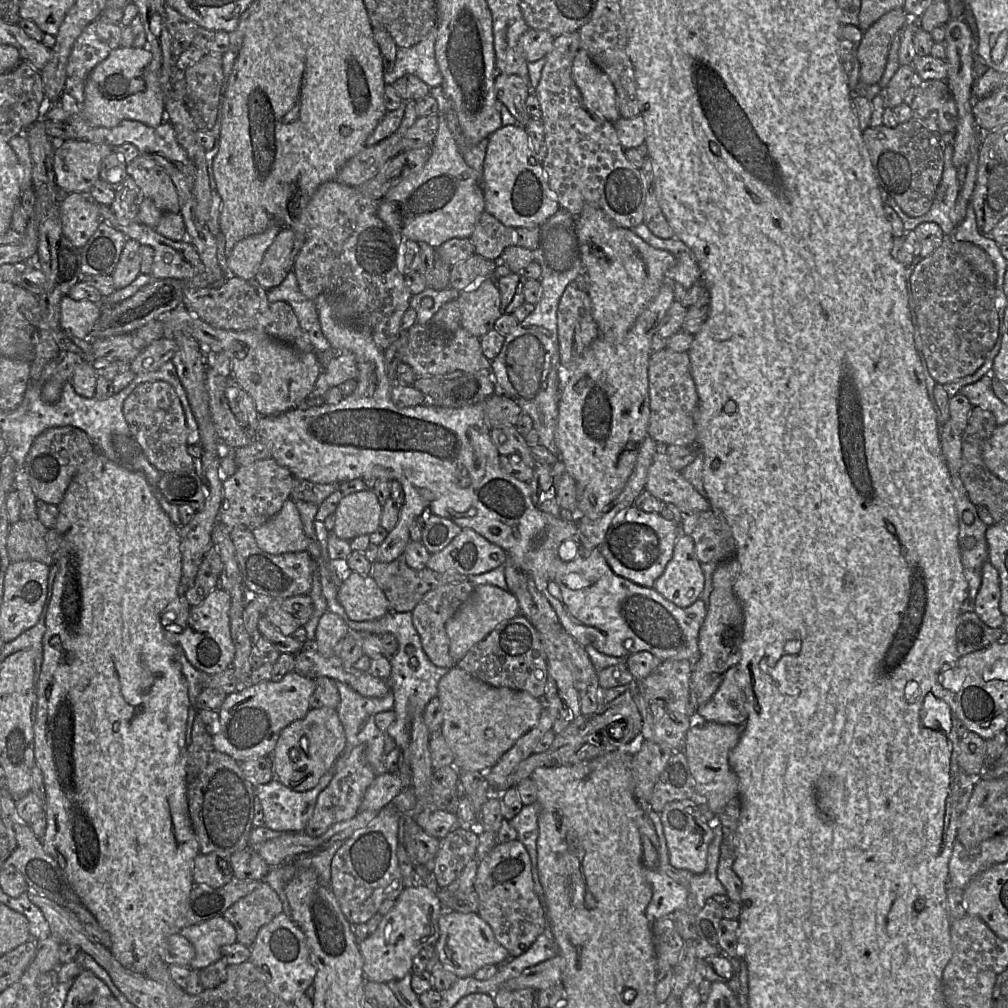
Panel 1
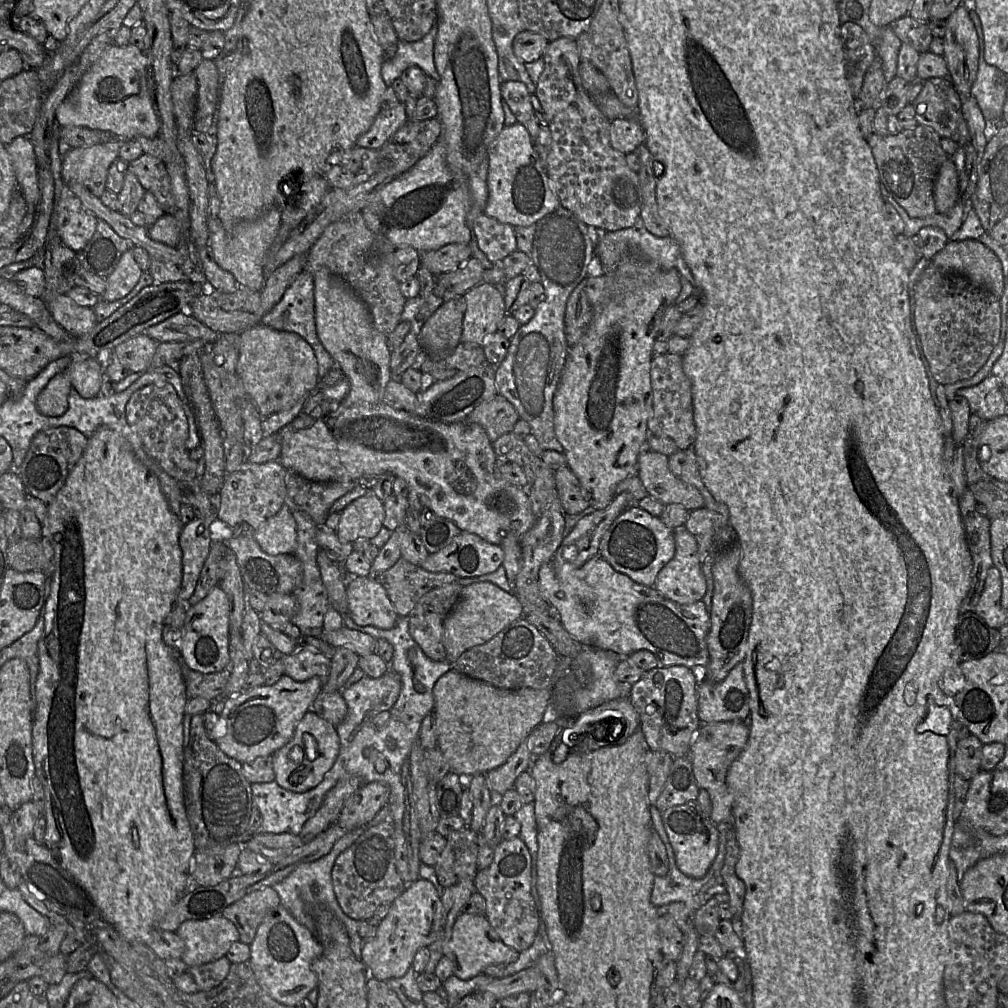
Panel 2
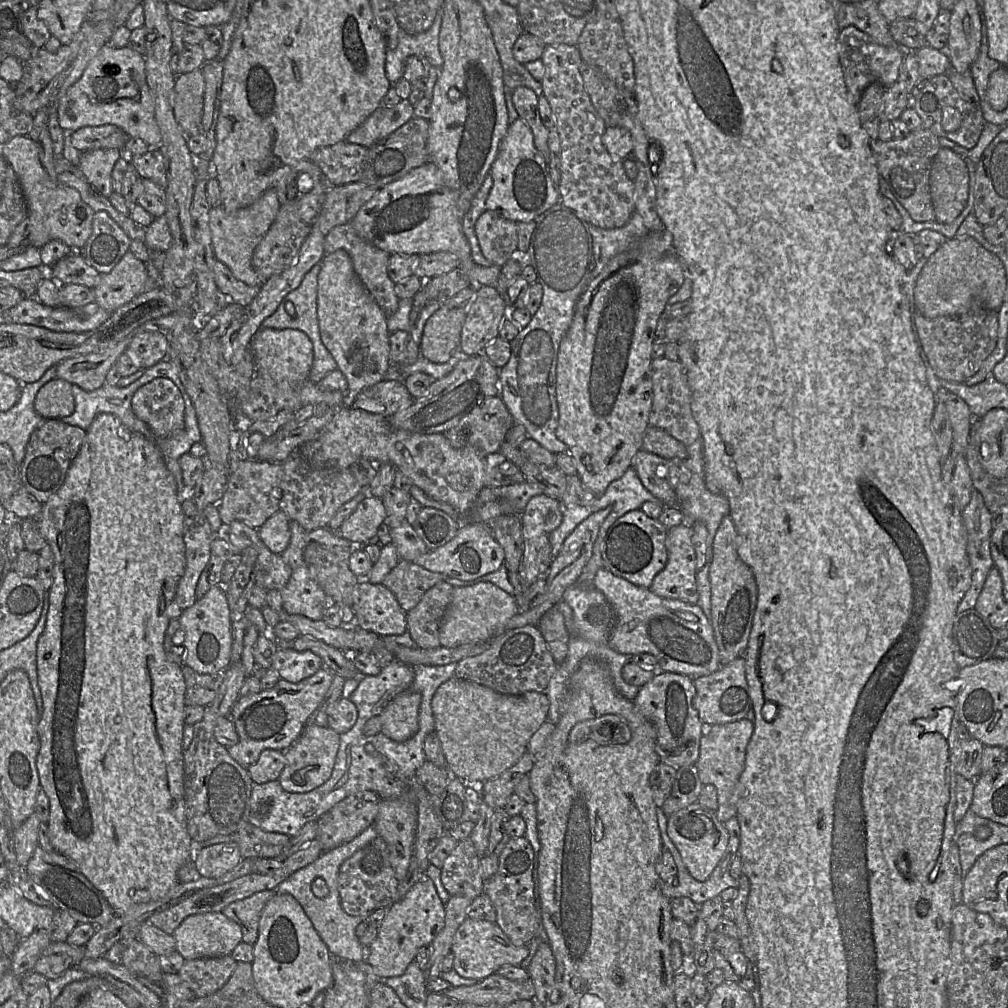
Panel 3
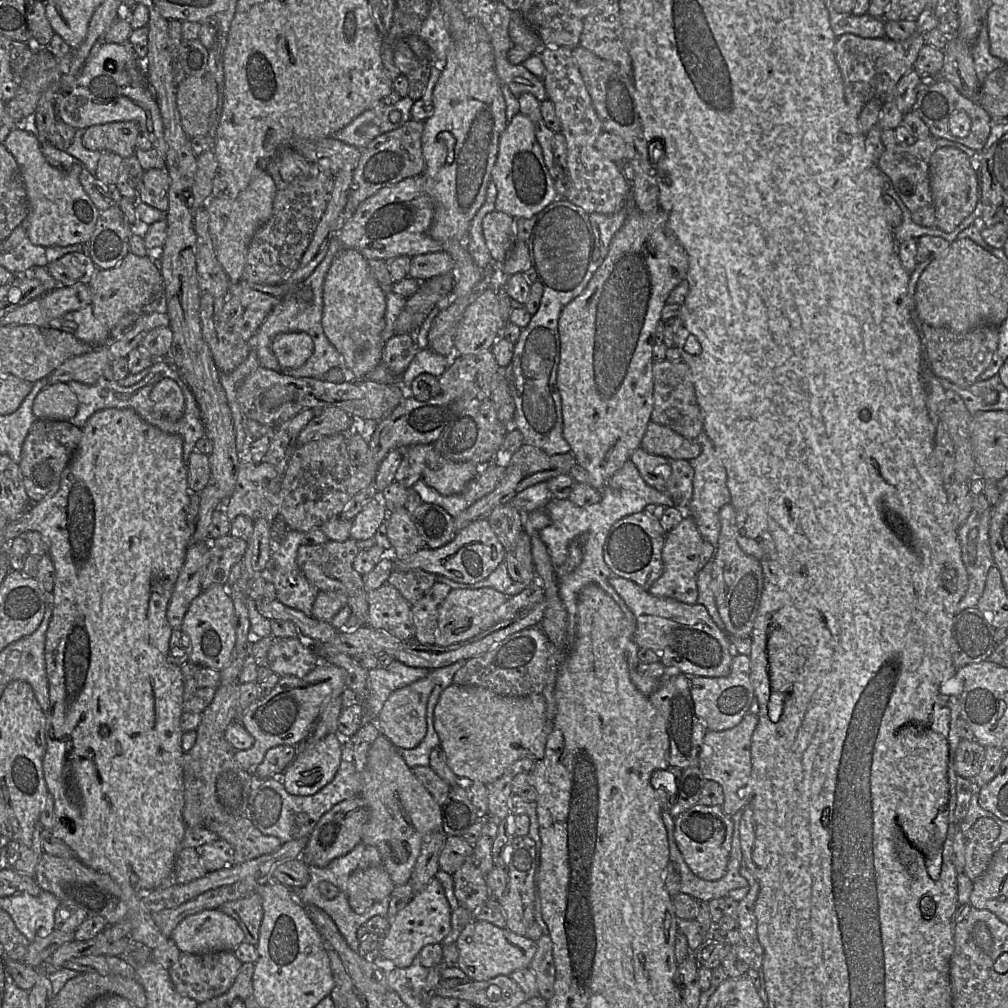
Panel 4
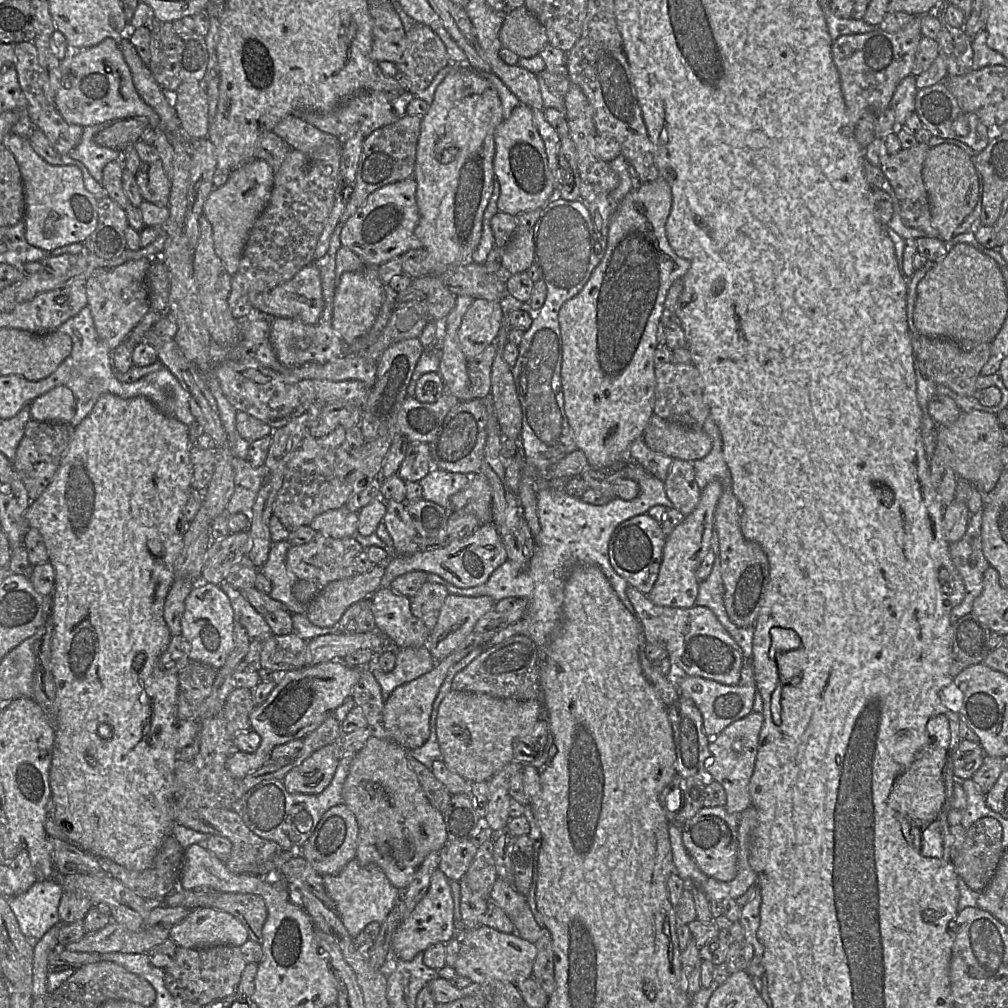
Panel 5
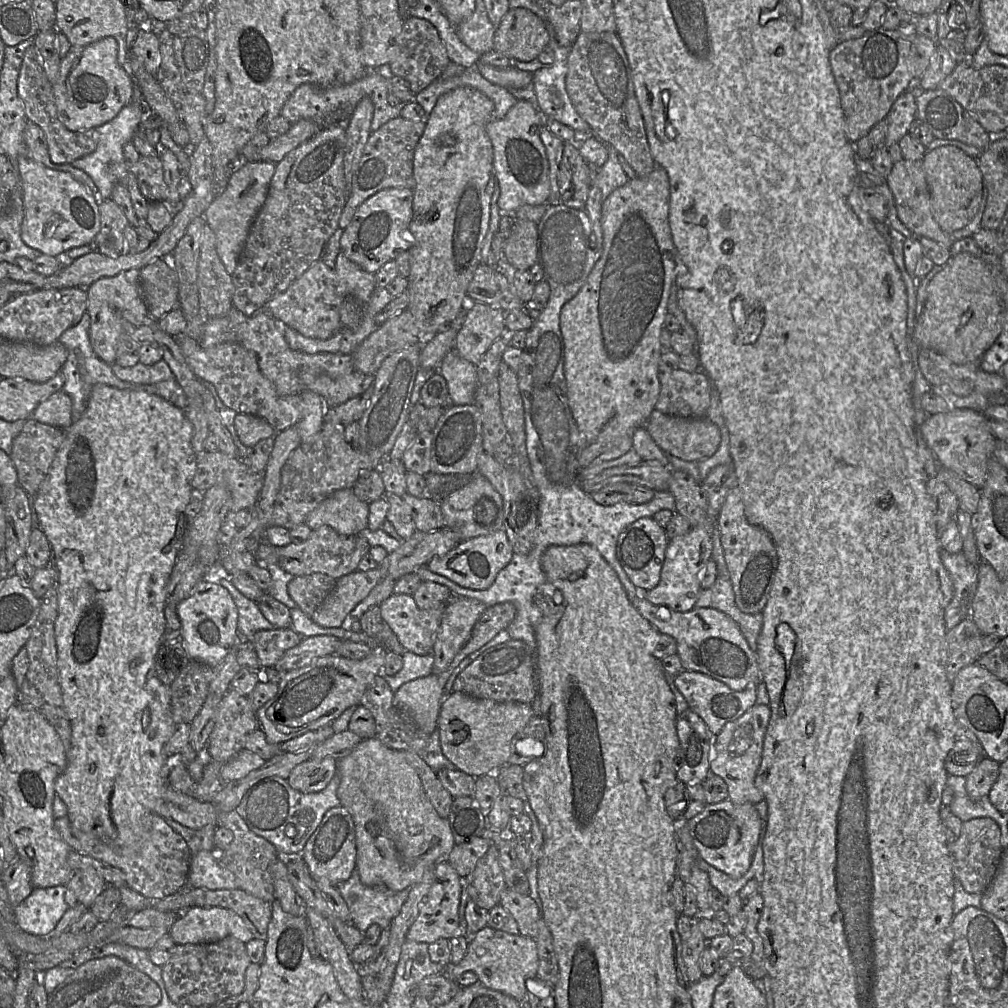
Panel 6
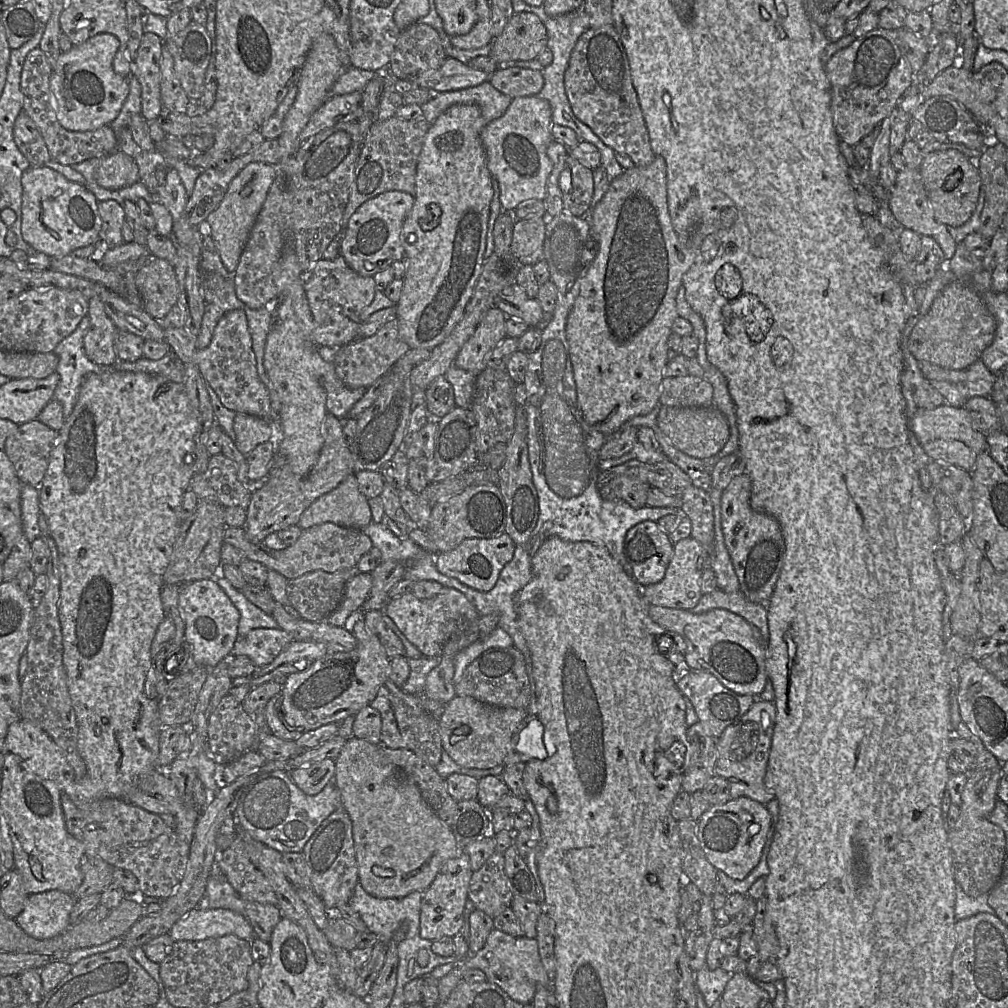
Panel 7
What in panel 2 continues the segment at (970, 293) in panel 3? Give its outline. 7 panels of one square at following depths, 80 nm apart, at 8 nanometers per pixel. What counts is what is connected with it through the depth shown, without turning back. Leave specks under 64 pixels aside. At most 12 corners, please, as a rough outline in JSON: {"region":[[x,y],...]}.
{"region":[[975,239],[949,240],[930,263],[997,297],[1002,263]]}

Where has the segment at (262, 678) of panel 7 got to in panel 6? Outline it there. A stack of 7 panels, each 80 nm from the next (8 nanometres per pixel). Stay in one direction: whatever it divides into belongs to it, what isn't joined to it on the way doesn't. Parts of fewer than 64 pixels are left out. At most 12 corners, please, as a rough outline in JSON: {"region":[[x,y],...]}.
{"region":[[330,635],[302,638],[274,666],[301,669],[336,654],[342,640]]}

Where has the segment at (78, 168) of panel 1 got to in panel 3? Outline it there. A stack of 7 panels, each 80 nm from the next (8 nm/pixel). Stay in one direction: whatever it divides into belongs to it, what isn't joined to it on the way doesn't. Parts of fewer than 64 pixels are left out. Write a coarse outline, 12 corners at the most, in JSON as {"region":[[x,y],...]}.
{"region":[[115,148],[85,151],[77,166],[108,198],[112,170],[123,154]]}

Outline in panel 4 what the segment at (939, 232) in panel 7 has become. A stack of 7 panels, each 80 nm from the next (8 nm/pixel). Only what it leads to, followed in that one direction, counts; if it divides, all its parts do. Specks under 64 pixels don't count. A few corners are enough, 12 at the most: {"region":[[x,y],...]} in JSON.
{"region":[[934,138],[886,148],[876,161],[912,221],[935,226]]}

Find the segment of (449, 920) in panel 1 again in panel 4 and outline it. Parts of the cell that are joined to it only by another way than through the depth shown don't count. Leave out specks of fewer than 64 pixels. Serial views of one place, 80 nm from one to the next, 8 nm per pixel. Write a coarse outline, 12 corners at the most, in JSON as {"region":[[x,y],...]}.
{"region":[[471,921],[456,945],[470,981],[529,969],[536,942]]}

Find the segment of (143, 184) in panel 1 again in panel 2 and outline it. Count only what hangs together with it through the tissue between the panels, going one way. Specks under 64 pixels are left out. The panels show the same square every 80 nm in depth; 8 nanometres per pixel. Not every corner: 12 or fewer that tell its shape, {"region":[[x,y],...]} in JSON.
{"region":[[144,153],[127,171],[154,195],[165,213],[174,196],[166,164]]}

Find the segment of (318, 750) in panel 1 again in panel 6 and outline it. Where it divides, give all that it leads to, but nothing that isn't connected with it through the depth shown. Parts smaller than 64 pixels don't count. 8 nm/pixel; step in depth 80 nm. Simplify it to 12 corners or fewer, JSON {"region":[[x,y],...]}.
{"region":[[309,758],[287,781],[302,793],[323,790],[337,773],[337,760]]}

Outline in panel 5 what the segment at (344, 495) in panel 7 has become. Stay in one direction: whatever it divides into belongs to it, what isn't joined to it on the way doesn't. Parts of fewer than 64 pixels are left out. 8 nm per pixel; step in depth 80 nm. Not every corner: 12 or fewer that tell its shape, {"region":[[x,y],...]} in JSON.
{"region":[[343,506],[309,526],[334,539],[357,532],[358,513]]}

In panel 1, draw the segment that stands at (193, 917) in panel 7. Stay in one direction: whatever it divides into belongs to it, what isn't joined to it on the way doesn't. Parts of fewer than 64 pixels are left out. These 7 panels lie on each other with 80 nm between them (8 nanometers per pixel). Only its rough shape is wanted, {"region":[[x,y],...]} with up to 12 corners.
{"region":[[223,916],[179,932],[194,947],[191,970],[221,959],[237,941]]}

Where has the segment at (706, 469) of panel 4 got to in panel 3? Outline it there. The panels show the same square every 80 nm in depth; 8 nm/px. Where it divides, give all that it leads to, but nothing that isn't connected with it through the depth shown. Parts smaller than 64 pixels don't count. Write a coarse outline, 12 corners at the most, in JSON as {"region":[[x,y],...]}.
{"region":[[703,442],[686,446],[688,483],[674,488],[685,522],[702,522],[712,546],[729,501],[705,485]]}

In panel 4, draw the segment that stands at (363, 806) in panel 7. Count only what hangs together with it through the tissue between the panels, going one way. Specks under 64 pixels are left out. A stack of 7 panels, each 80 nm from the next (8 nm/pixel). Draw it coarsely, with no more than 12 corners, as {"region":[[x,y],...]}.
{"region":[[382,734],[360,796],[362,843],[395,885],[411,879],[440,805]]}

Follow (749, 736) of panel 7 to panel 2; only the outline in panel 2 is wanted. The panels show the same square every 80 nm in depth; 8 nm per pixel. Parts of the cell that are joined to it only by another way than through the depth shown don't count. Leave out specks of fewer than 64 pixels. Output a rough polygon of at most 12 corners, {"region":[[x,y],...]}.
{"region":[[742,722],[703,723],[688,757],[712,801],[713,823],[731,822],[727,774],[745,748]]}

